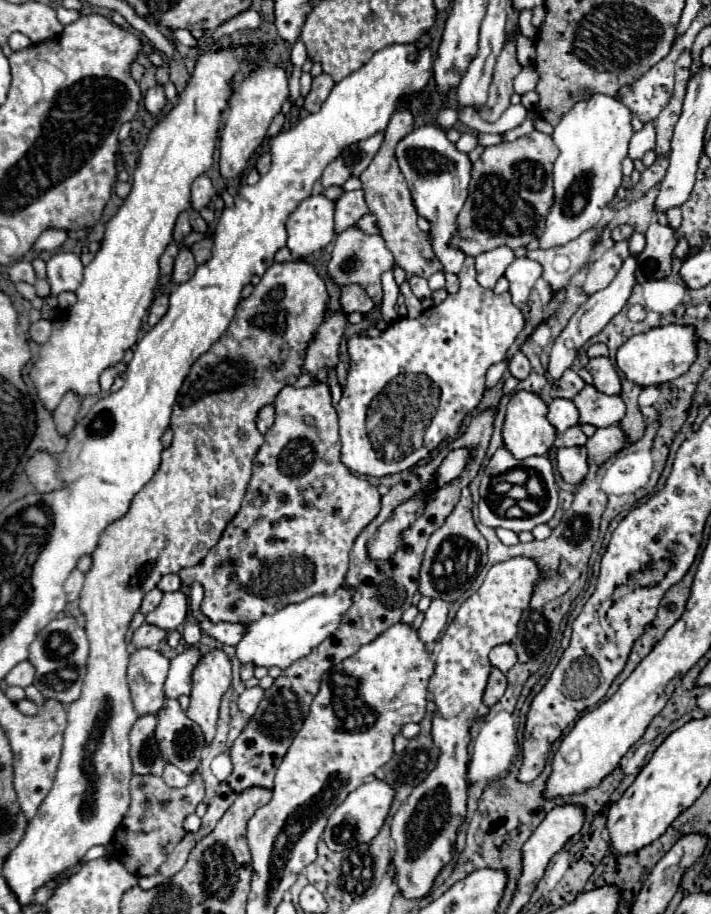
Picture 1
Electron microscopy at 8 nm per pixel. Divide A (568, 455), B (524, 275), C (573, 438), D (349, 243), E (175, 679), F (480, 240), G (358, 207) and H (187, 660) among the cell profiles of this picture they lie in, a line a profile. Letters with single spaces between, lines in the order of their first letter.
A
B
C
D
E H
F
G

